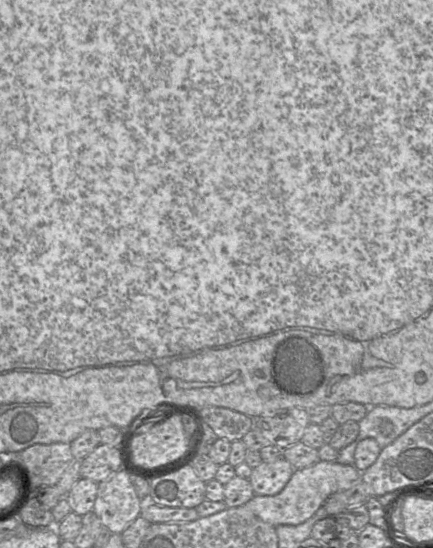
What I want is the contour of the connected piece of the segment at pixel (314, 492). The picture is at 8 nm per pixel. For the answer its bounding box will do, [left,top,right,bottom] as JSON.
[245,460,362,527]

